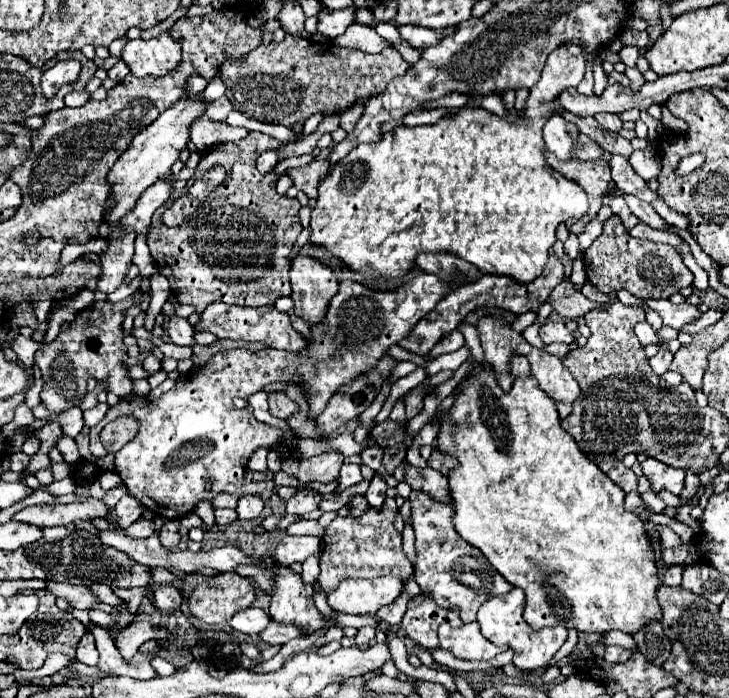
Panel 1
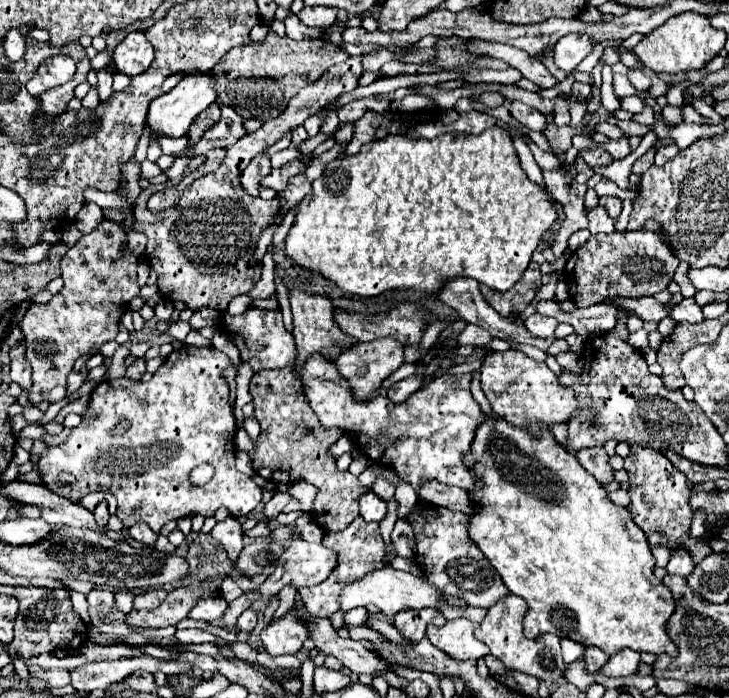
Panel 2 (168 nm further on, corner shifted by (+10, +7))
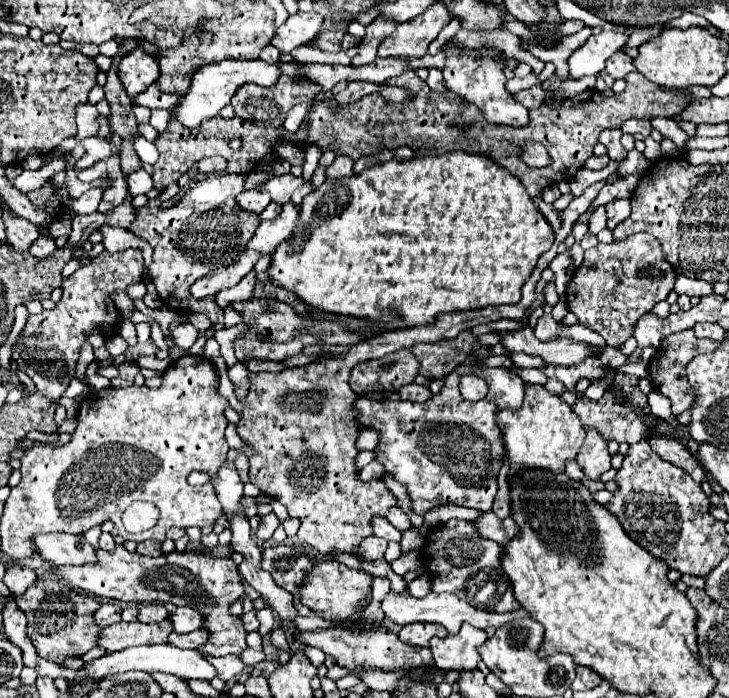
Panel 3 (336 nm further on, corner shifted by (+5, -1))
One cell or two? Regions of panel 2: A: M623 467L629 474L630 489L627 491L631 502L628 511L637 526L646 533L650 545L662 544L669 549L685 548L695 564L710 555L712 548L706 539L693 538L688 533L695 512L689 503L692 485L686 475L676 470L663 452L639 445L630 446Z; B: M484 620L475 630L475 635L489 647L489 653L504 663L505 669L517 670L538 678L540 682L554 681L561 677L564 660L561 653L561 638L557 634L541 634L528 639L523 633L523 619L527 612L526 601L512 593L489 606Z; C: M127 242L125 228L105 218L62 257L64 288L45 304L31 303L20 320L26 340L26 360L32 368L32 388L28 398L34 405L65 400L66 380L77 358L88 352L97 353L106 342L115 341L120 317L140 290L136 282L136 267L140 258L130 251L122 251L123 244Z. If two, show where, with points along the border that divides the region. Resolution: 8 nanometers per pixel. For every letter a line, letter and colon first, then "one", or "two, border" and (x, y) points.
A: one
B: one
C: one

